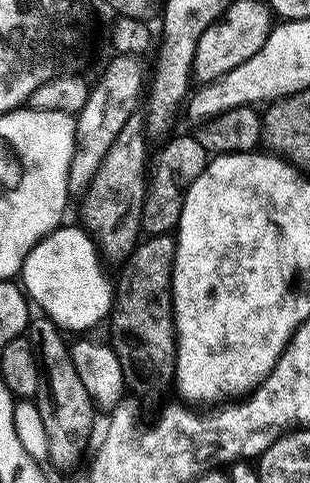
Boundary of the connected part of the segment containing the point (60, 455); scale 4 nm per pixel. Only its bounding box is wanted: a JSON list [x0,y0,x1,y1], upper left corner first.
[24,317,96,467]

